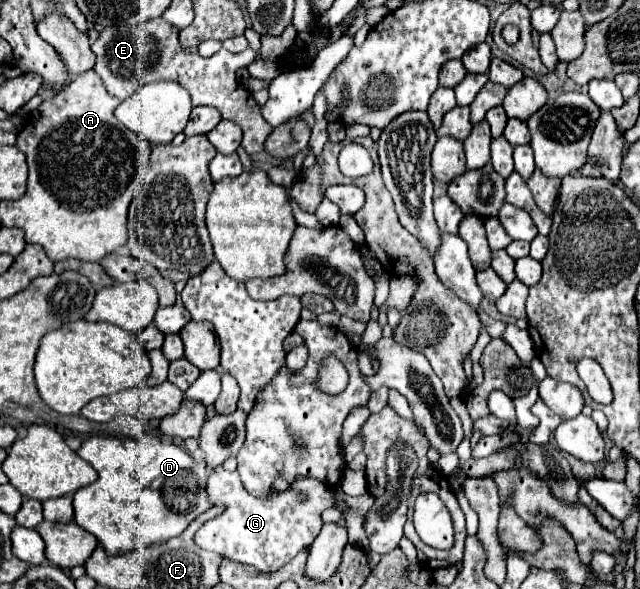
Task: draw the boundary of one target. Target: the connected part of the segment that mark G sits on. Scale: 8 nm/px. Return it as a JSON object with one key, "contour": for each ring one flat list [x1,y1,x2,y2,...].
{"contour":[[214,470,208,476,208,500,224,504,224,512,208,520,196,532,196,542,204,550,250,564,260,572,274,572,290,562,304,546,310,546,322,528,322,512,334,506,330,488,316,478,296,478,288,490,272,492,266,498,252,496,242,484,237,471]]}

